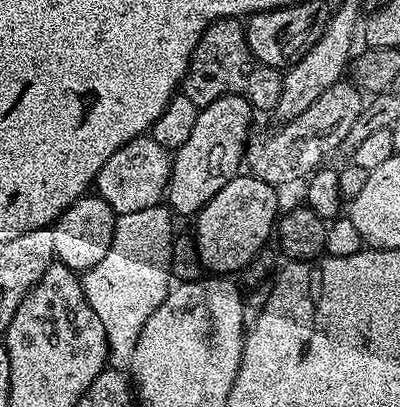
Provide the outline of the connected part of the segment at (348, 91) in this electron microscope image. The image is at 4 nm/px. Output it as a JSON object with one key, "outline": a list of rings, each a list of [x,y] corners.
{"outline":[[[340,79],[326,94],[318,97],[318,102],[314,102],[307,110],[302,110],[292,120],[285,120],[279,126],[277,132],[272,132],[269,136],[264,136],[261,140],[253,139],[246,149],[246,168],[251,175],[257,176],[262,182],[283,186],[283,184],[292,184],[295,180],[303,181],[312,175],[317,168],[325,163],[324,160],[337,147],[343,145],[346,134],[350,134],[350,126],[358,122],[358,114],[362,114],[366,103],[365,93],[361,92],[355,84],[347,79]]]}

